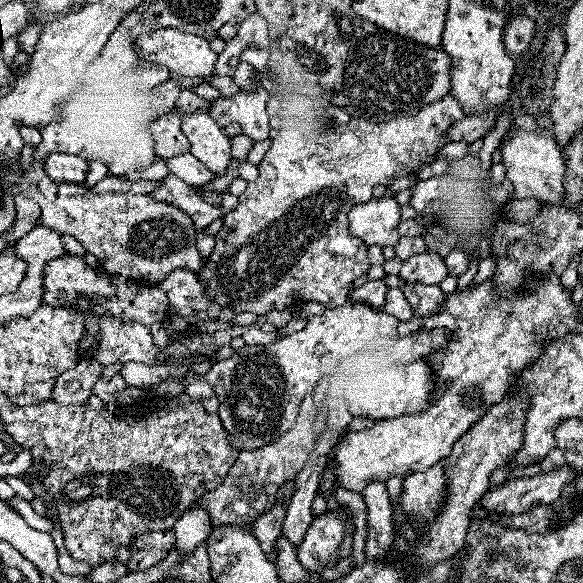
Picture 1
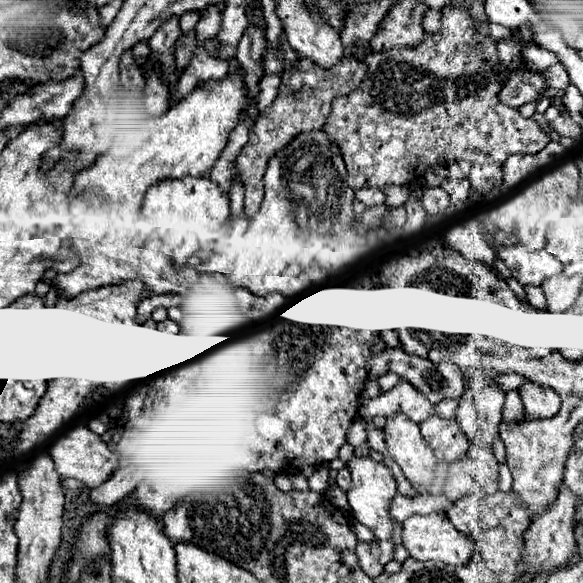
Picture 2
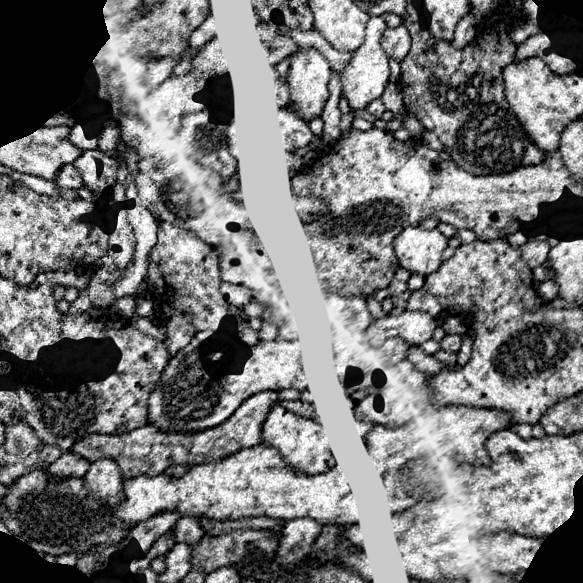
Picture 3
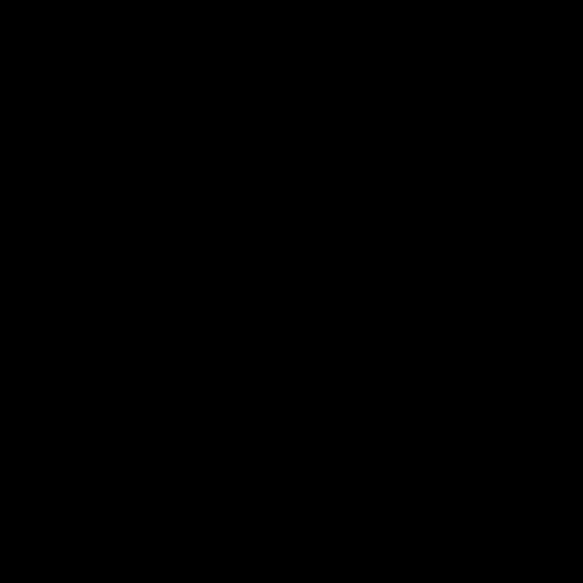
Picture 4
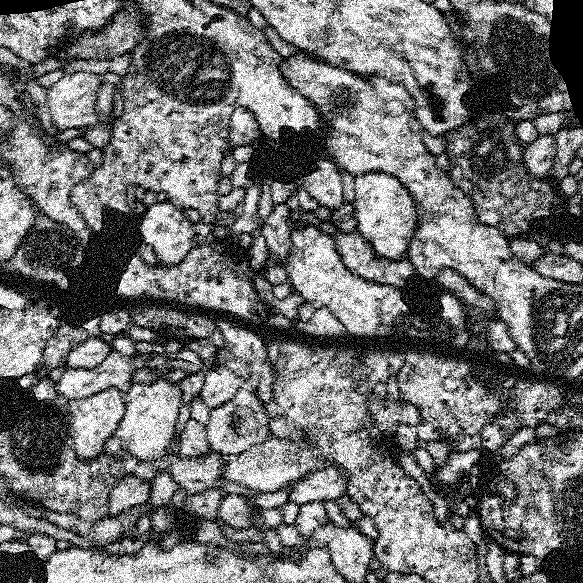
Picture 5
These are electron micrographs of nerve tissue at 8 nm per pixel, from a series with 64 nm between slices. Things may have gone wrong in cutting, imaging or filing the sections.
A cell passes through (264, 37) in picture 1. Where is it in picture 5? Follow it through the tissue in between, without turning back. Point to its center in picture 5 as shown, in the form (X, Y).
(90, 353)

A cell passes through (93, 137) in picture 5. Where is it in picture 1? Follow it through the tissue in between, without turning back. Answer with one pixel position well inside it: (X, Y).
(468, 167)

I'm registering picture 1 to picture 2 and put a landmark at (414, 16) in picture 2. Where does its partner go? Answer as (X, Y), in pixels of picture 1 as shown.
(131, 558)

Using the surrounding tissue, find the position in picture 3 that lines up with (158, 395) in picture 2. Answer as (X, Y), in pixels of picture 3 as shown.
(481, 278)

